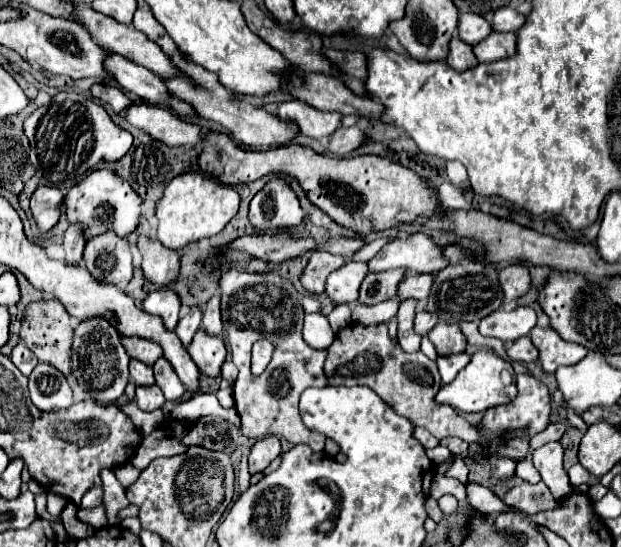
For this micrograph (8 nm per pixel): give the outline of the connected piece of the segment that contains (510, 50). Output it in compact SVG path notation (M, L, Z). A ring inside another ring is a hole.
M491 31L489 37L485 37L483 41L479 41L477 47L473 47L473 53L477 55L479 63L491 63L497 59L511 57L515 53L515 45L517 45L515 33Z

